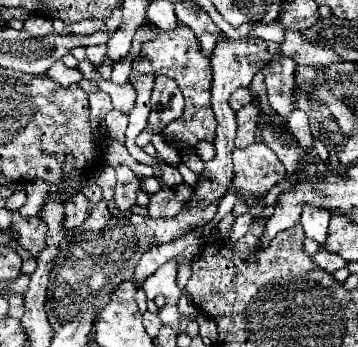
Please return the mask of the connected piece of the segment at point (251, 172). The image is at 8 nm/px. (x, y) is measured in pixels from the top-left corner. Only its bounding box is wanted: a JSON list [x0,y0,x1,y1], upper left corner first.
[232,144,287,200]

